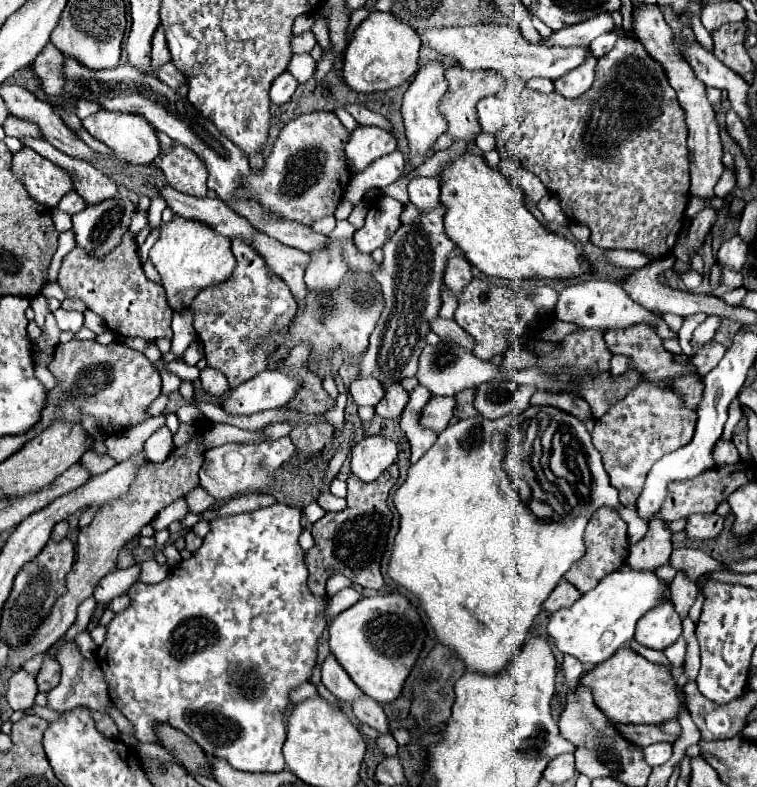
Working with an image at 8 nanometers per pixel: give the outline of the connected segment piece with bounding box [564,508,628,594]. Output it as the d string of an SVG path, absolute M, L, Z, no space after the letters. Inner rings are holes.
M600 508L598 512L594 512L594 516L590 518L588 526L586 526L586 534L584 534L584 544L586 544L586 554L574 562L574 566L566 572L566 580L570 584L574 584L582 594L592 590L602 576L618 570L628 556L628 532L626 532L626 522L618 516L618 512L612 512L612 508Z

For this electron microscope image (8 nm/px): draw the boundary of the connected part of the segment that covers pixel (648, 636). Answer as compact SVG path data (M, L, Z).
M672 602L658 604L654 612L646 612L642 620L638 620L638 628L634 640L646 648L664 650L672 646L682 636L682 620L676 614Z

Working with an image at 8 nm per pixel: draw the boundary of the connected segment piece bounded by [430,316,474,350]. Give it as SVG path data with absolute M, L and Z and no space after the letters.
M436 316L434 320L430 320L430 330L434 334L438 334L440 338L446 338L446 340L454 340L456 344L462 344L464 348L474 348L474 342L470 340L470 336L454 322L454 320L446 320L446 318L440 318Z

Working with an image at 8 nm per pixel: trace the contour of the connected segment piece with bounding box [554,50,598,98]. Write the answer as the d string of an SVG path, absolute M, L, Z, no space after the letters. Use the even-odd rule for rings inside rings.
M592 50L586 52L586 60L576 66L572 72L566 72L564 76L554 80L554 90L560 92L566 98L574 98L580 96L582 92L586 92L594 80L594 68L596 68L596 56L592 54Z

